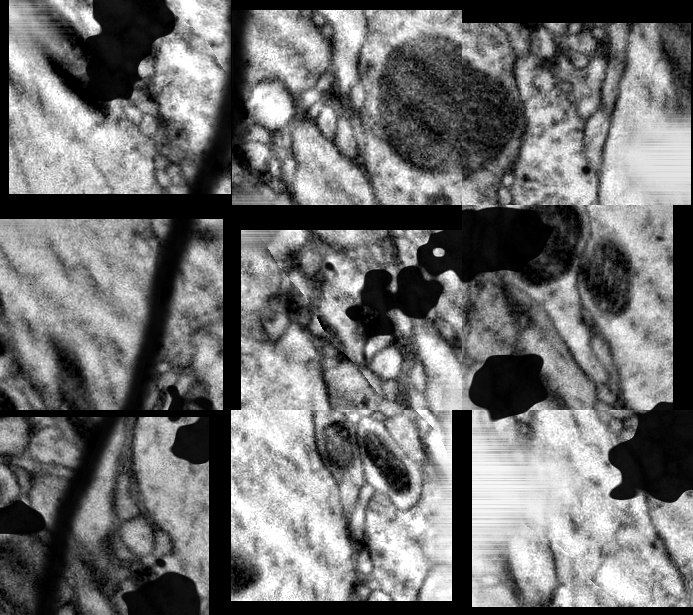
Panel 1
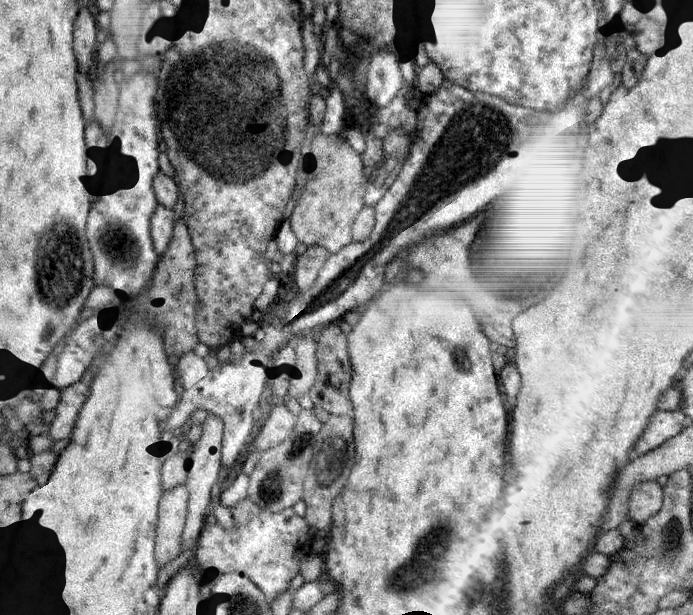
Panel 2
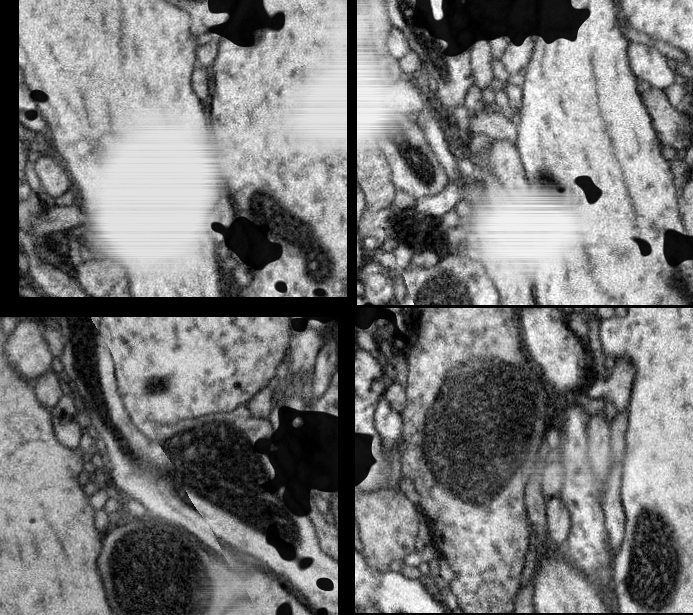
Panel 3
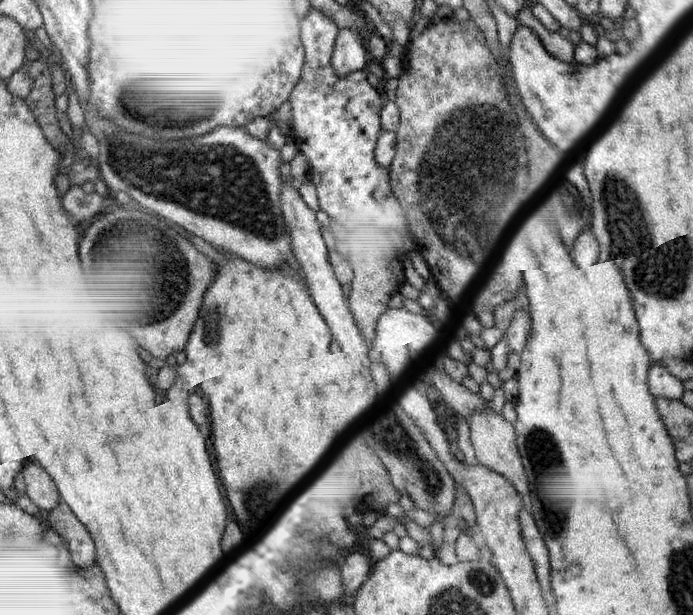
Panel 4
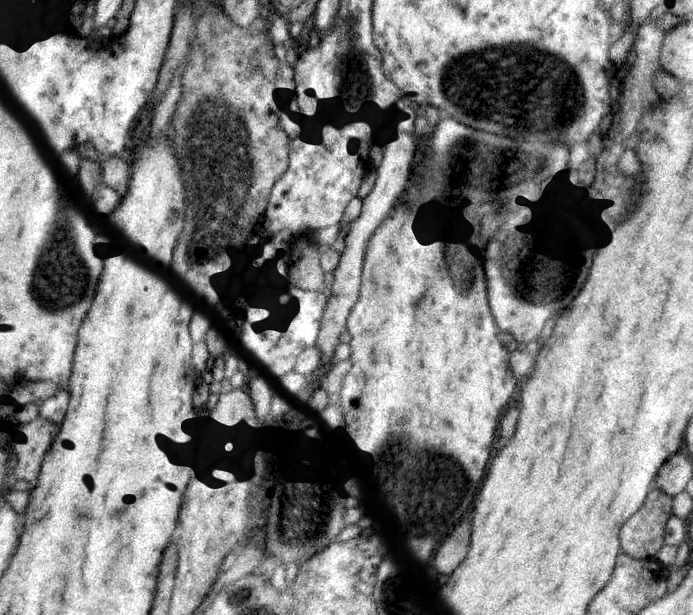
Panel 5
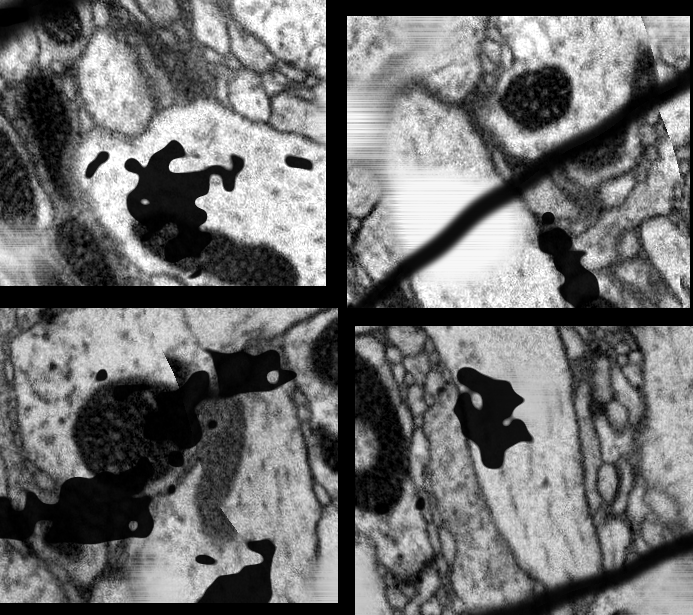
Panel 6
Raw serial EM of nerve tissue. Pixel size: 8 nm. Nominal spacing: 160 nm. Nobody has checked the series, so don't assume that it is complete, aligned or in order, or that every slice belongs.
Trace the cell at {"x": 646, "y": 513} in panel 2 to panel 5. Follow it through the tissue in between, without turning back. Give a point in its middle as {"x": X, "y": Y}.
{"x": 671, "y": 478}

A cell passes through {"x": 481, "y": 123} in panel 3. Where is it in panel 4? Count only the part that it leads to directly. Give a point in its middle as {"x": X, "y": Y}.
{"x": 462, "y": 402}

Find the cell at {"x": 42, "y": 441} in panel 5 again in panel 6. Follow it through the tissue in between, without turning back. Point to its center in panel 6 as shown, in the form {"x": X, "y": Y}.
{"x": 290, "y": 114}

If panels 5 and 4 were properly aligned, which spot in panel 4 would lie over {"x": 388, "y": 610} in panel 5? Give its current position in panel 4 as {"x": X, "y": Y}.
{"x": 345, "y": 613}

